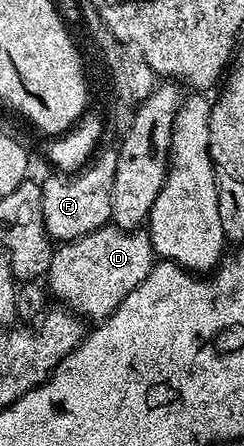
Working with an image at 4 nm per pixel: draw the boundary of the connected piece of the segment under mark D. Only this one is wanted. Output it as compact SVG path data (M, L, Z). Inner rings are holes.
M107 225L71 243L61 244L45 272L44 283L49 294L62 302L59 304L75 314L101 321L119 307L120 301L136 285L144 281L155 262L151 239L145 230L124 231Z

